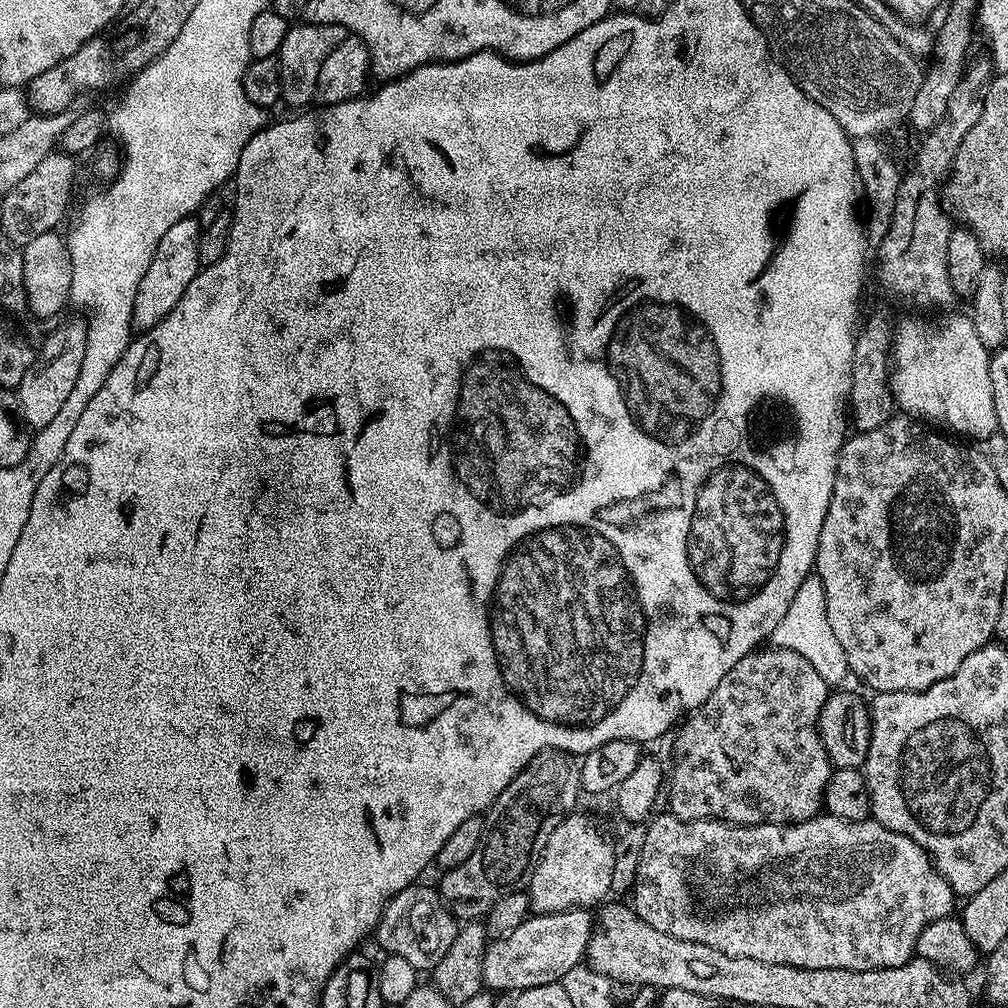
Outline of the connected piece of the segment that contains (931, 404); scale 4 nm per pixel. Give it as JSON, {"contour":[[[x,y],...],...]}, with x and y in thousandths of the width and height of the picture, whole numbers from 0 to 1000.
{"contour":[[[963,313],[937,313],[934,317],[897,317],[893,325],[891,321],[888,326],[883,350],[885,396],[898,413],[934,426],[941,425],[937,426],[941,430],[953,429],[964,437],[979,438],[990,429],[986,411],[986,387],[982,387],[983,358],[981,345],[974,343],[974,335],[970,335],[966,328]]]}

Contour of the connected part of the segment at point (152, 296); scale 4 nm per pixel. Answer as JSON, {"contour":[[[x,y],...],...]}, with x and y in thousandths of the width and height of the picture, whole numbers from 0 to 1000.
{"contour":[[[193,213],[181,216],[181,220],[173,220],[153,248],[153,256],[149,256],[149,264],[145,264],[145,272],[141,272],[141,280],[137,284],[137,292],[133,292],[133,312],[131,323],[135,327],[146,327],[161,319],[169,308],[181,296],[185,284],[192,280],[192,276],[199,268],[196,260],[196,236],[199,221]]]}

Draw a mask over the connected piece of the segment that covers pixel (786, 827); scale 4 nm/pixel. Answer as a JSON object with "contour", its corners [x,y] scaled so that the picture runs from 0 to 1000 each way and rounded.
{"contour":[[[666,808],[658,809],[648,809],[638,822],[639,838],[635,841],[635,854],[631,857],[631,886],[628,887],[626,896],[632,907],[645,919],[649,919],[649,923],[657,923],[657,927],[665,927],[681,935],[696,935],[700,938],[708,938],[708,942],[716,942],[725,948],[752,950],[752,954],[772,954],[804,962],[830,960],[854,964],[890,960],[906,951],[911,927],[915,927],[917,920],[931,911],[945,908],[944,900],[950,897],[948,886],[929,862],[921,844],[899,831],[899,827],[883,823],[864,812],[836,813],[814,808],[791,817],[719,817],[712,813],[674,813]]]}

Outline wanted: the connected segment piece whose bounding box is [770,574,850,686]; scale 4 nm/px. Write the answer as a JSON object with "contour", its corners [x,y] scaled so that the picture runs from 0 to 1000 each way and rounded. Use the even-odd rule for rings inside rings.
{"contour":[[[809,569],[802,570],[792,581],[792,589],[788,589],[788,597],[776,609],[776,617],[768,621],[764,632],[767,643],[788,645],[788,649],[796,649],[812,669],[823,681],[833,681],[837,674],[842,674],[839,649],[835,649],[835,641],[831,641],[831,633],[827,633],[827,625],[823,625],[823,617],[819,613],[819,585],[815,573]]]}

